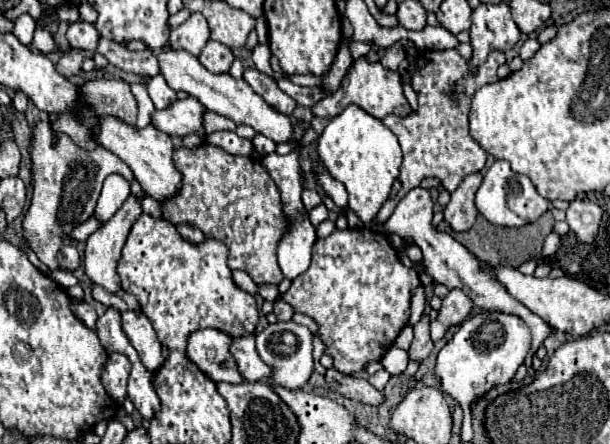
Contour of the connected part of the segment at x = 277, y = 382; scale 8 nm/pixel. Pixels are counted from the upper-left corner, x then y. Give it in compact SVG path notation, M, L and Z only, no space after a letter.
M276 322L276 324L266 326L262 332L256 332L256 352L272 368L270 378L274 386L298 390L308 382L314 370L312 332L306 326L300 326L296 322Z

